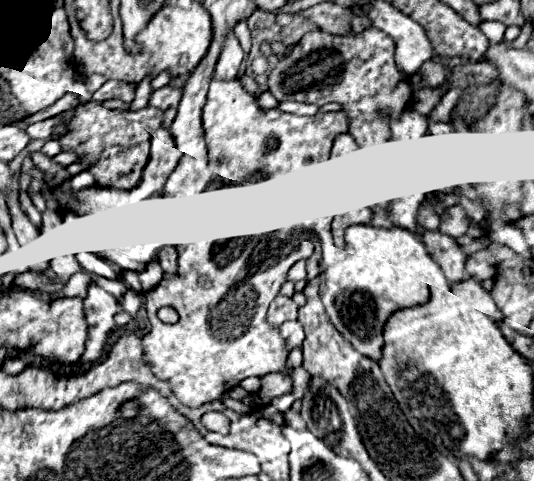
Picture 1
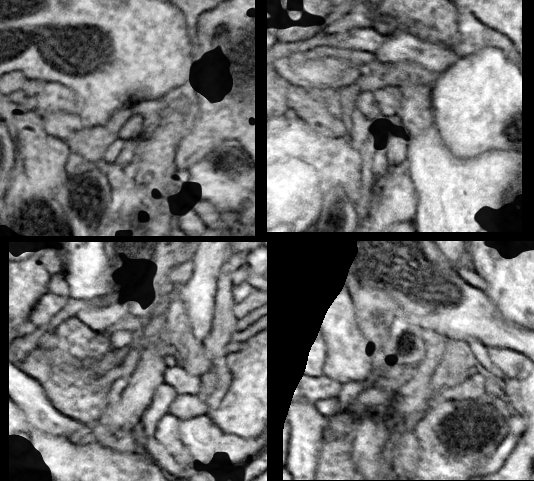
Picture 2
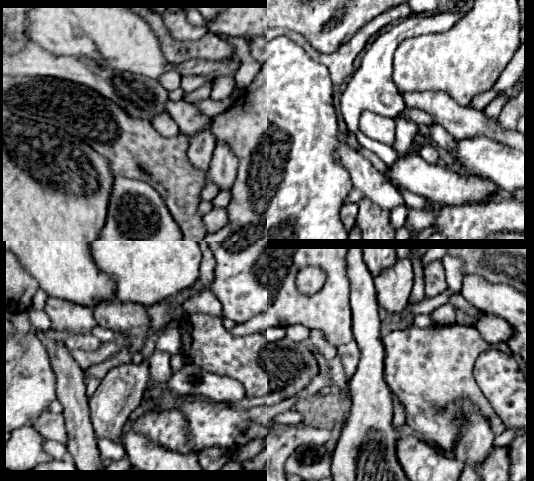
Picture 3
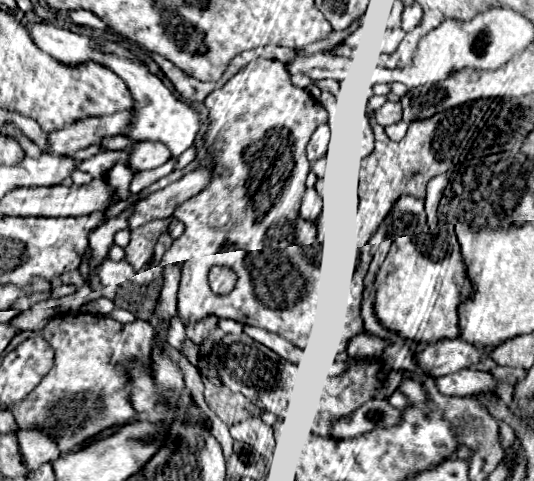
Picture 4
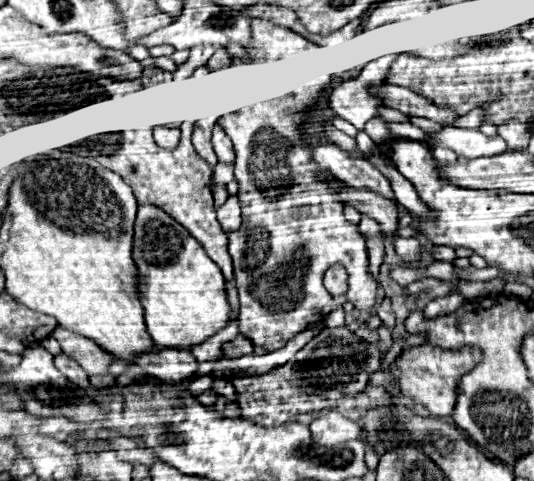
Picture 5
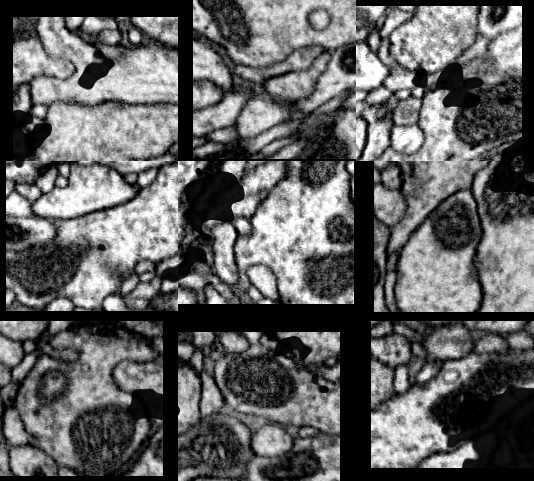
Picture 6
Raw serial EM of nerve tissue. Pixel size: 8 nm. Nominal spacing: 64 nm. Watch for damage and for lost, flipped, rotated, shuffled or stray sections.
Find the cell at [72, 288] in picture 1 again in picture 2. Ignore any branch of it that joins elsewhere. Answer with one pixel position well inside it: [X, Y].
[185, 406]

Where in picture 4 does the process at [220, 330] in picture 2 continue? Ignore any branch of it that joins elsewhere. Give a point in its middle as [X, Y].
[81, 135]

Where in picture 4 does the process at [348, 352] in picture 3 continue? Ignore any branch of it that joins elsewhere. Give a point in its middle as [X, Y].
[178, 334]

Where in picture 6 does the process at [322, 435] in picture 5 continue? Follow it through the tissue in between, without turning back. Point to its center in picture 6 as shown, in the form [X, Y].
[270, 441]

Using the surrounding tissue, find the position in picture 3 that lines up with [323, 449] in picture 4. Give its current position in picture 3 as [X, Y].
[244, 413]

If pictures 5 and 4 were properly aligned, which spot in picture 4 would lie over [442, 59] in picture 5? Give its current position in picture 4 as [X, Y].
[71, 76]

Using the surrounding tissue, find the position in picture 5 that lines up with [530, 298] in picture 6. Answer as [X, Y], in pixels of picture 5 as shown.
[95, 322]

